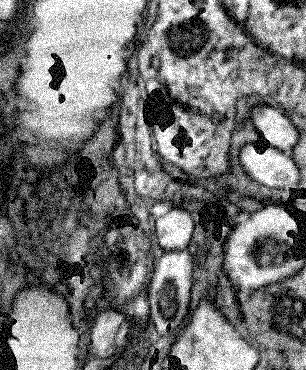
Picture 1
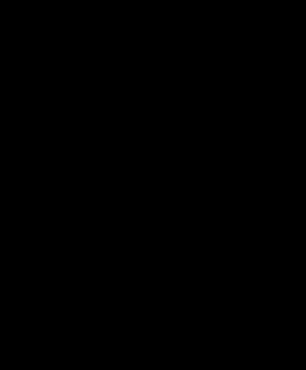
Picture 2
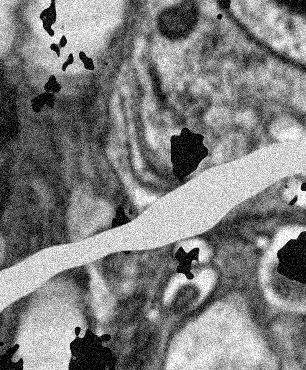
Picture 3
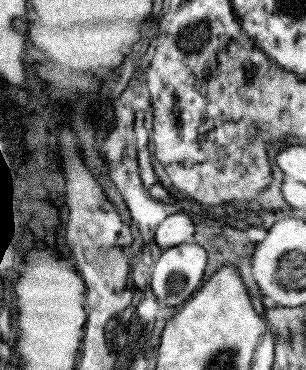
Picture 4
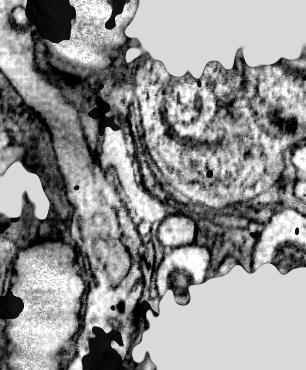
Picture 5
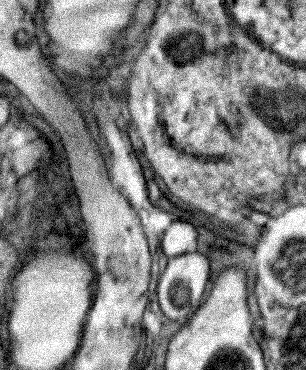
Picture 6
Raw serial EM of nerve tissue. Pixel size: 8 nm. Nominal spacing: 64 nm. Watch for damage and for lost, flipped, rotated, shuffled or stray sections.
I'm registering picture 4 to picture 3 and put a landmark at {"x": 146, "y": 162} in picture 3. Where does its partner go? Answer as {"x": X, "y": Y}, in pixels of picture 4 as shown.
{"x": 156, "y": 175}

